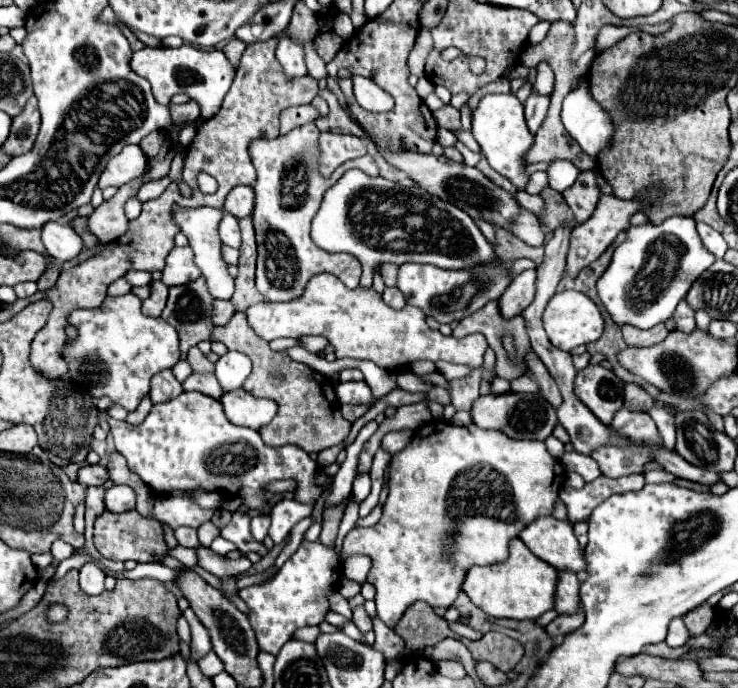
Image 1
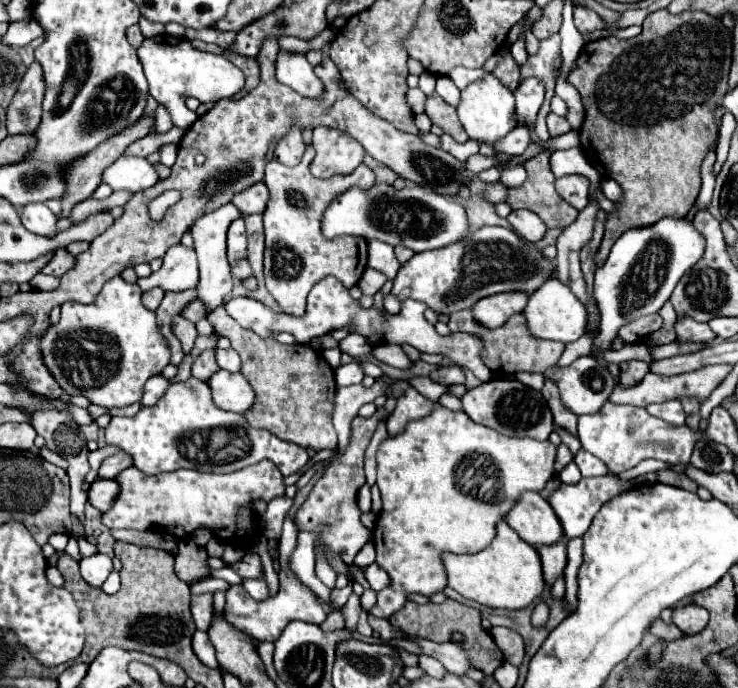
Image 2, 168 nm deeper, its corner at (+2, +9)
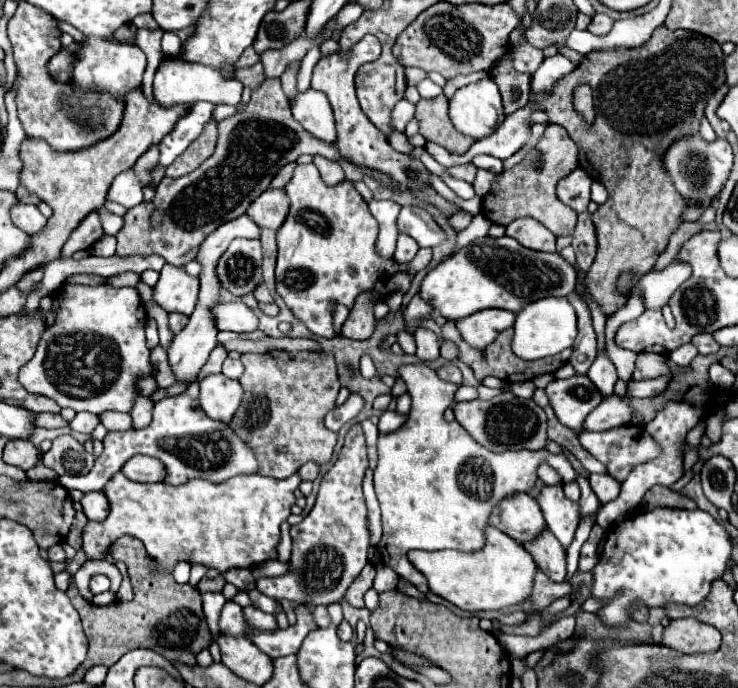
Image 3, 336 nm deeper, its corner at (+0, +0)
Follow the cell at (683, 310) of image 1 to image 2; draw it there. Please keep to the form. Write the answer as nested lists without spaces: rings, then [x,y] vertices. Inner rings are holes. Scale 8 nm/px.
[[[679,317],[679,321],[675,323],[675,331],[677,331],[677,337],[681,341],[713,341],[715,339],[715,333],[709,329],[707,323],[699,323],[691,317]]]

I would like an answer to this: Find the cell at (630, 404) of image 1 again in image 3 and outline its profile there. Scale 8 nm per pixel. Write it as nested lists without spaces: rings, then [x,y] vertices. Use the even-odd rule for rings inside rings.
[[[641,352],[637,354],[637,366],[633,380],[645,380],[645,378],[659,378],[667,374],[667,358],[663,354],[653,352]]]

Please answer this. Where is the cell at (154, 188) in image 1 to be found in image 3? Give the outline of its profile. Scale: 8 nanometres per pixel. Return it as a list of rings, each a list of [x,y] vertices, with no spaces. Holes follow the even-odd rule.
[[[93,212],[89,214],[89,218],[85,218],[85,222],[81,222],[81,226],[71,234],[67,244],[63,246],[63,258],[69,258],[77,250],[89,250],[101,236],[103,228],[99,222],[99,214]]]

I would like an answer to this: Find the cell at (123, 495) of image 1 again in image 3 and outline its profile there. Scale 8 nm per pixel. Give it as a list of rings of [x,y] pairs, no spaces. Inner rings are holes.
[[[87,492],[87,494],[83,494],[81,506],[83,506],[83,514],[89,520],[105,520],[107,518],[109,502],[107,502],[103,492]]]

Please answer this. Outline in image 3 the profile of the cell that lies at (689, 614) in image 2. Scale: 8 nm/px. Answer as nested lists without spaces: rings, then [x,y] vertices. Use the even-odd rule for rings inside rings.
[[[695,618],[671,620],[665,628],[661,644],[683,652],[683,654],[699,654],[699,652],[715,652],[721,646],[721,634],[717,628],[703,624]]]

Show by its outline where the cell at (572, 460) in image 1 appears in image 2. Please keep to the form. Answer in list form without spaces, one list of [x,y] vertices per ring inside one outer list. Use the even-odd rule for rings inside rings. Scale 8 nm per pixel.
[[[579,449],[579,453],[575,455],[573,461],[577,463],[577,467],[579,467],[579,471],[581,471],[583,477],[599,477],[599,475],[607,473],[605,463],[601,459],[597,459],[595,455],[583,451],[583,449]]]

